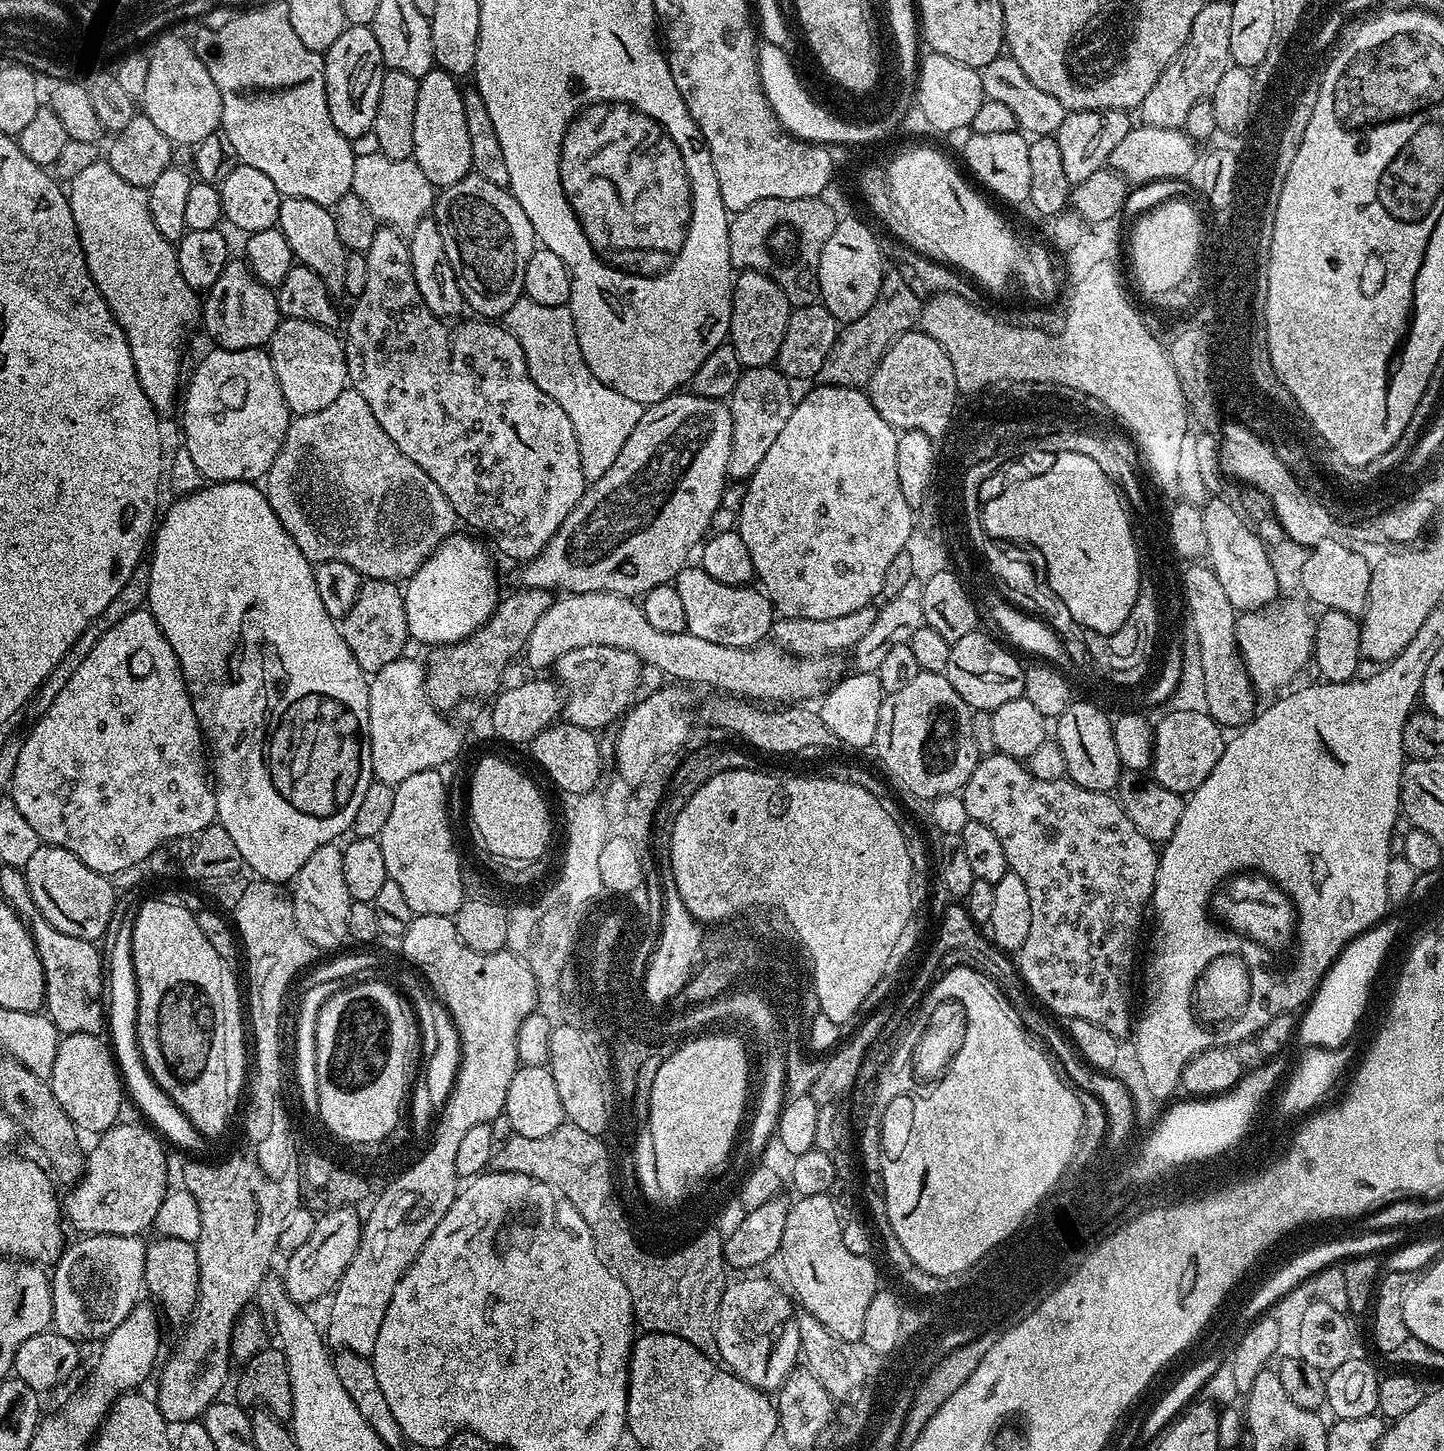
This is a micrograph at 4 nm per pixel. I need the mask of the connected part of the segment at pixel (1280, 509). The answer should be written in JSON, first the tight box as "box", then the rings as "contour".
{"box":[1218,422,1306,546],"contour":[[[1230,422],[1225,423],[1224,426],[1220,434],[1218,433],[1219,464],[1223,475],[1228,478],[1233,476],[1234,479],[1257,488],[1262,495],[1268,496],[1269,502],[1272,503],[1271,511],[1283,535],[1296,544],[1306,546],[1306,502],[1304,502],[1306,498],[1298,498],[1305,494],[1300,493],[1292,477],[1288,476],[1280,464],[1277,464],[1272,454],[1260,444],[1259,440],[1252,439],[1243,428],[1237,428]]]}

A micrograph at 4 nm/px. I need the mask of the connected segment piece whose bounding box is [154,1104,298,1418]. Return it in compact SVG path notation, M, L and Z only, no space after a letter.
M256 1104L256 1108L246 1108L246 1111L252 1116L252 1124L242 1124L242 1134L244 1141L240 1144L240 1149L233 1154L229 1160L224 1160L221 1164L200 1164L199 1159L192 1158L190 1166L184 1168L183 1176L186 1182L182 1188L193 1195L194 1202L197 1204L197 1214L200 1220L200 1233L198 1234L194 1247L196 1249L197 1258L197 1274L199 1280L196 1286L196 1301L191 1308L190 1315L187 1317L184 1329L180 1332L180 1337L176 1340L176 1345L172 1348L172 1353L168 1357L163 1357L162 1363L158 1368L158 1376L160 1372L160 1385L156 1388L156 1396L154 1395L154 1403L159 1408L165 1418L196 1418L203 1413L209 1404L217 1399L216 1396L224 1388L224 1379L228 1376L228 1364L230 1365L230 1345L232 1342L232 1326L236 1323L241 1315L244 1303L251 1298L256 1292L256 1287L264 1280L264 1271L268 1268L268 1259L271 1258L272 1252L277 1251L276 1235L282 1226L282 1222L286 1218L288 1209L293 1207L298 1200L298 1184L294 1179L294 1161L293 1153L290 1151L290 1144L284 1141L283 1125L279 1121L279 1108L277 1104Z

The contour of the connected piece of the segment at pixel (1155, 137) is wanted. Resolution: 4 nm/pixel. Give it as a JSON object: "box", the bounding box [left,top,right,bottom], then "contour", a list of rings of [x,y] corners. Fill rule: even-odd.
{"box":[1107,123,1197,186],"contour":[[[1141,123],[1131,128],[1126,138],[1122,138],[1118,146],[1114,146],[1107,163],[1112,171],[1119,172],[1125,181],[1139,186],[1153,180],[1179,180],[1187,177],[1197,153],[1197,145],[1187,132],[1180,128],[1159,128],[1153,124]]]}

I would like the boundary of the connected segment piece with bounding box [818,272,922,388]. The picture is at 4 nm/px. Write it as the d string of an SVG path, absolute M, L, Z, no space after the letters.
M892 272L889 276L887 273L880 281L880 289L870 306L870 310L866 310L866 314L862 314L862 318L847 321L837 331L836 340L830 346L830 350L820 367L819 379L825 384L837 384L843 388L860 388L865 385L877 362L884 356L884 352L888 347L892 345L892 341L903 332L909 331L917 323L921 307L921 297L916 297L915 290L898 273Z

